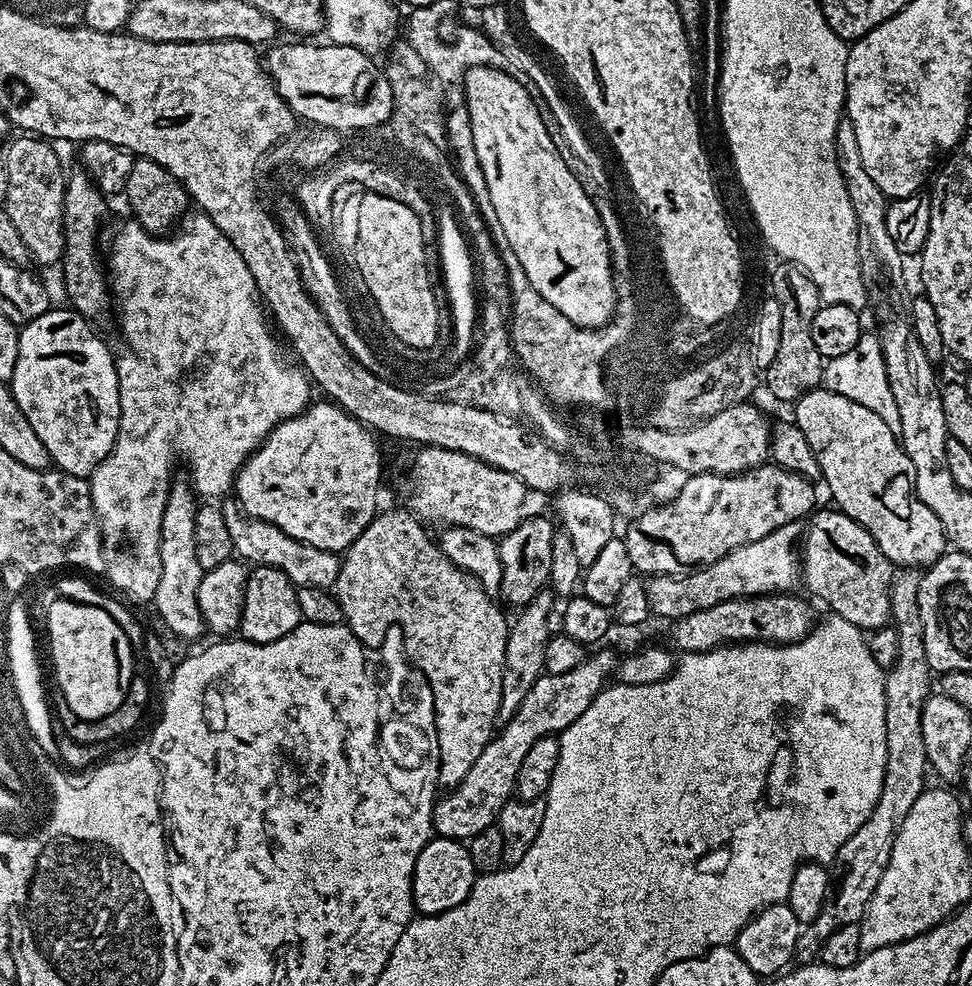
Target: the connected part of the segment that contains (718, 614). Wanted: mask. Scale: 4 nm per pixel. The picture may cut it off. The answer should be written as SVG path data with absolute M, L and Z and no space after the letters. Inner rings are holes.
M773 594L742 600L718 602L706 610L698 610L671 625L672 640L681 653L708 652L730 644L793 644L808 635L814 627L812 608L800 594Z

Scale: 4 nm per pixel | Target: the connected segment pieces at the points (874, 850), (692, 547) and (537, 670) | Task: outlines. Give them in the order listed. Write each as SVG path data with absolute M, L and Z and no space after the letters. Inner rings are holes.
M900 568L892 578L890 624L898 634L898 654L884 678L886 770L882 794L870 818L866 818L866 822L862 822L862 826L858 826L858 830L854 830L854 834L850 834L850 838L846 838L846 842L842 842L838 850L830 868L832 884L828 888L826 902L822 902L818 918L814 918L814 922L803 925L800 929L796 947L797 965L817 963L826 938L830 938L834 930L842 926L859 924L863 920L870 906L870 898L874 898L874 890L878 890L878 882L882 882L882 874L886 874L886 866L894 850L894 838L902 822L906 822L906 814L910 814L918 794L922 794L929 783L930 769L926 758L926 742L922 739L922 706L928 701L929 696L933 695L934 673L926 658L922 610L918 606L921 575L919 568Z
M773 462L759 464L749 472L739 472L737 476L719 476L713 472L690 476L686 486L682 487L678 496L669 504L646 511L637 520L627 525L628 533L623 533L626 550L630 550L630 562L637 573L677 575L679 564L684 566L703 566L730 554L730 550L738 550L738 546L746 546L750 542L758 542L758 538L766 538L766 534L774 534L787 524L795 524L804 519L817 507L816 487L813 481L802 474L791 472Z
M551 591L538 593L529 604L519 609L520 617L511 621L506 642L506 662L502 666L502 698L496 715L497 721L507 722L510 718L514 718L518 706L526 702L530 686L534 686L534 682L538 682L538 678L545 675L545 654L550 635L548 619L552 616L552 600L554 601L554 596Z

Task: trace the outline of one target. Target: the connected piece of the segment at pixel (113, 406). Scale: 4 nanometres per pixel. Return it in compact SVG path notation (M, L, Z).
M52 306L38 318L31 320L29 324L23 325L18 338L18 366L14 366L14 374L10 381L12 399L18 402L22 414L26 414L26 422L30 422L30 426L34 426L34 434L38 434L38 438L42 438L42 446L46 446L52 464L61 472L85 478L91 477L92 471L110 454L116 441L118 422L120 421L120 395L118 394L118 374L116 373L114 352L113 349L110 350L104 345L103 338L88 324L91 323L71 307L56 308L56 306Z

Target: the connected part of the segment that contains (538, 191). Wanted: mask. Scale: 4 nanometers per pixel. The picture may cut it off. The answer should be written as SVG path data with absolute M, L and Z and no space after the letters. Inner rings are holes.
M474 65L464 73L462 83L462 104L469 112L474 149L485 174L486 190L490 190L490 202L494 202L498 222L502 222L502 230L506 230L506 238L510 241L510 250L518 254L518 262L522 262L522 270L526 270L530 286L534 286L534 290L538 290L538 294L542 294L554 310L570 318L576 327L603 328L616 308L606 234L594 201L559 156L540 117L533 93L527 92L525 82L516 80L511 71L500 66Z

